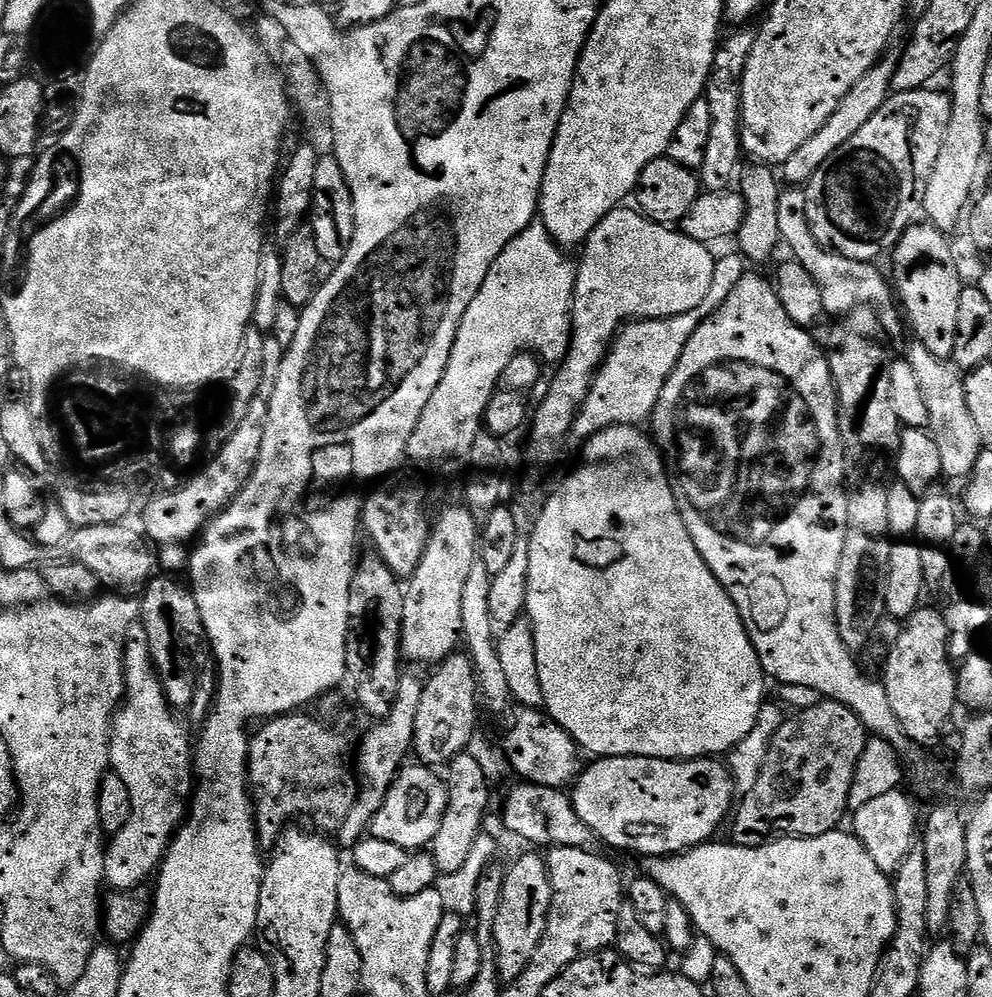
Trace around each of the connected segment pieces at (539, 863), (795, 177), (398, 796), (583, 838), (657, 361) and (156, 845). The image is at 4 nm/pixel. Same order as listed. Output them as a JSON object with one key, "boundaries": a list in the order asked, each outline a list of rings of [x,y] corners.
{"boundaries":[[[[522,857],[512,869],[507,869],[498,918],[492,927],[496,946],[496,971],[500,973],[501,981],[517,980],[526,970],[530,958],[534,958],[534,950],[538,950],[542,942],[551,909],[552,875],[548,872],[545,857]]],[[[881,58],[865,76],[860,78],[848,97],[840,103],[838,110],[834,110],[831,118],[824,123],[822,130],[818,130],[818,134],[802,142],[802,146],[798,146],[798,150],[794,150],[794,154],[790,154],[790,158],[784,161],[782,176],[789,185],[800,186],[811,180],[816,171],[827,164],[840,147],[850,142],[850,138],[854,138],[854,134],[858,134],[858,130],[862,130],[862,126],[866,126],[866,122],[870,122],[870,118],[874,118],[876,111],[887,102],[892,92],[892,79],[896,73],[897,63],[895,59],[888,59]]],[[[405,766],[396,775],[396,781],[389,788],[384,804],[372,819],[370,835],[382,838],[382,842],[394,842],[409,850],[424,850],[431,845],[442,826],[448,810],[448,786],[443,779],[435,776],[428,766]]],[[[527,782],[517,785],[504,804],[504,824],[514,835],[532,844],[548,844],[558,848],[588,848],[593,843],[590,826],[586,826],[586,822],[582,822],[576,813],[567,791]]],[[[733,250],[729,256],[721,255],[716,262],[710,294],[706,294],[706,298],[697,308],[665,320],[638,320],[629,323],[617,335],[603,368],[596,375],[596,381],[592,384],[586,402],[580,408],[580,415],[576,417],[574,432],[577,437],[595,436],[604,428],[615,424],[640,426],[651,417],[663,387],[666,386],[674,368],[678,366],[690,338],[702,326],[704,320],[713,316],[728,301],[734,286],[738,286],[738,282],[746,275],[744,267],[746,261],[739,251]]],[[[134,623],[124,643],[124,698],[112,718],[112,734],[108,738],[108,763],[111,771],[126,782],[132,807],[130,822],[126,822],[122,831],[111,837],[104,853],[104,879],[107,887],[117,892],[131,892],[144,886],[140,884],[148,879],[148,883],[153,879],[154,873],[164,863],[168,845],[189,811],[189,797],[194,792],[194,740],[188,737],[189,725],[176,716],[179,716],[177,709],[166,698],[164,681],[152,661],[146,630],[143,624]]]]}

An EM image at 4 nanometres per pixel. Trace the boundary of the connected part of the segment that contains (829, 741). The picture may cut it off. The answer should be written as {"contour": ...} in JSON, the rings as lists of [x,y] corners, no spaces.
{"contour":[[[821,699],[813,708],[797,711],[793,716],[796,717],[785,719],[772,735],[768,752],[760,765],[758,782],[743,797],[744,805],[735,809],[736,822],[732,826],[731,839],[747,848],[757,848],[777,838],[821,836],[835,832],[841,827],[844,811],[850,808],[858,758],[862,758],[862,750],[870,739],[868,729],[854,710],[833,700]]]}

